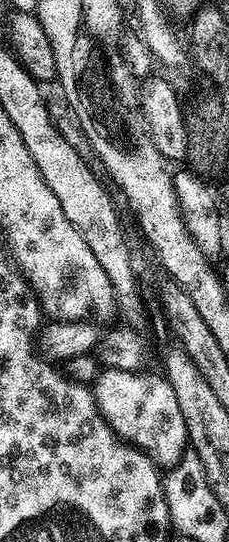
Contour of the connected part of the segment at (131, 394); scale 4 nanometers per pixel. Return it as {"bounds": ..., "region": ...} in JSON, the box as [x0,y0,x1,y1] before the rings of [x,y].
{"bounds":[92,370,188,469],"region":[[[103,370],[92,384],[94,399],[97,400],[103,417],[123,443],[130,443],[144,452],[159,468],[171,469],[180,462],[188,450],[184,413],[180,413],[180,404],[176,401],[176,393],[172,393],[170,382],[164,377],[146,374],[142,371]]]}

